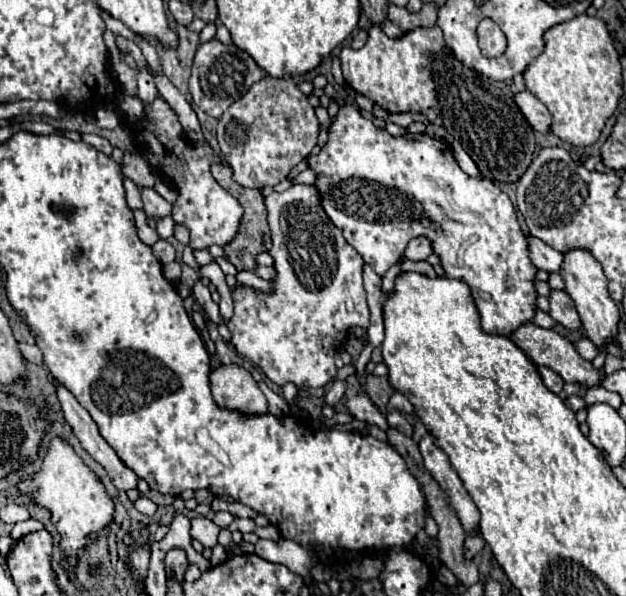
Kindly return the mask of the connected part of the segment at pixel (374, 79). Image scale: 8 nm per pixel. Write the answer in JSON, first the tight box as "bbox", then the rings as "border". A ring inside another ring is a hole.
{"bbox":[341,26,443,114],"border":[[[373,26],[369,30],[367,44],[359,50],[343,48],[341,50],[341,70],[345,76],[345,82],[359,94],[371,98],[375,104],[379,104],[389,114],[395,112],[425,112],[427,108],[437,106],[435,98],[435,84],[431,80],[429,72],[429,56],[443,50],[443,32],[439,26],[433,28],[417,28],[409,34],[403,34],[401,38],[393,40],[385,36],[385,32],[379,26]],[[409,58],[409,66],[401,60]]]}

